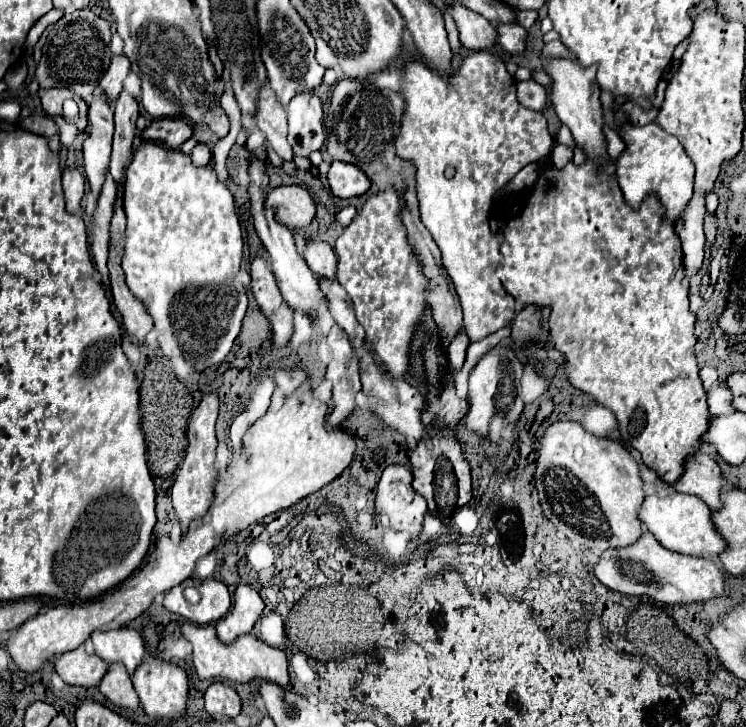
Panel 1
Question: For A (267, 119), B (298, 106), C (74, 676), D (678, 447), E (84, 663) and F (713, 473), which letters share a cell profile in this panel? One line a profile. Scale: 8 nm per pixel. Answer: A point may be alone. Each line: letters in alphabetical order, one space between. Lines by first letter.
A
B
C E
D
F

